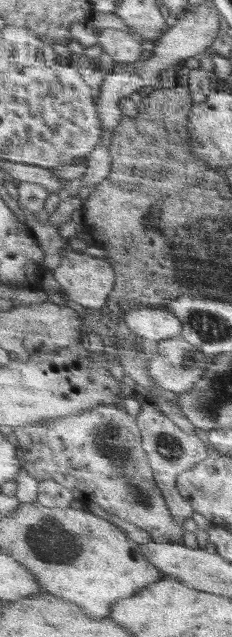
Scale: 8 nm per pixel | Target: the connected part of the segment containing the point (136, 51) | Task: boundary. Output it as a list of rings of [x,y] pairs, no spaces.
[[[105,29],[100,44],[104,52],[113,56],[115,63],[135,63],[145,52],[143,40],[123,30]]]

